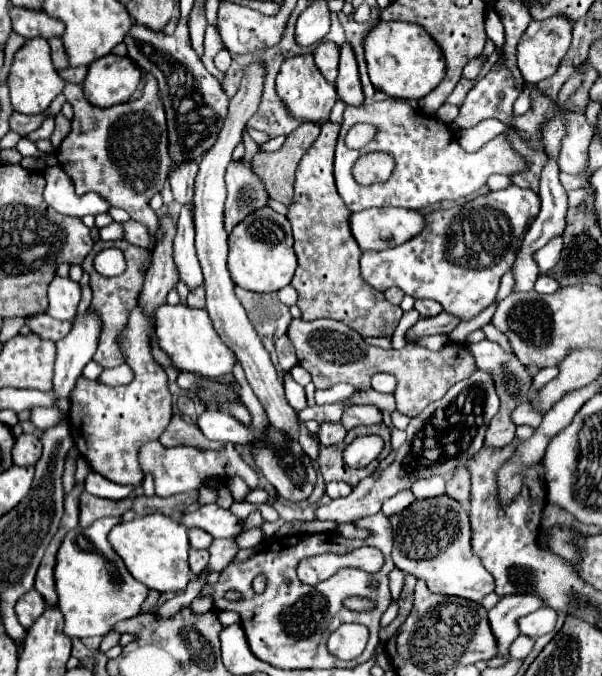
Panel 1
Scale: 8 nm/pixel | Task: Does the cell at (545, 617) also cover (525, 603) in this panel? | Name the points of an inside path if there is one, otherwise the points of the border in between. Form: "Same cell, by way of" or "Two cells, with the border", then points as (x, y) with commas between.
Two cells, with the border (521, 633), (519, 631), (517, 621), (521, 617), (524, 617), (525, 615), (531, 614), (532, 612), (535, 612), (536, 610), (545, 607)

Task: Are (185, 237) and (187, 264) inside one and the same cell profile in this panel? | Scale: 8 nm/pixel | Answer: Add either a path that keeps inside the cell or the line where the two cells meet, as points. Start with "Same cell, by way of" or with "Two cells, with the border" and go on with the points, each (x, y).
Same cell, by way of (187, 250)

